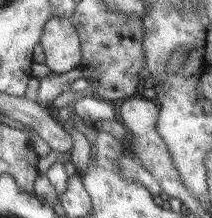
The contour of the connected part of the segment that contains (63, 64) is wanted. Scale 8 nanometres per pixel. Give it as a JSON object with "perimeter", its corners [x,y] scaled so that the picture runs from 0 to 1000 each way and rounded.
{"perimeter":[[[255,73],[208,110],[208,165],[189,183],[217,303],[236,312],[236,339],[302,339],[358,312],[377,284],[377,229],[368,229],[368,147],[340,119],[330,83],[274,83]]]}

